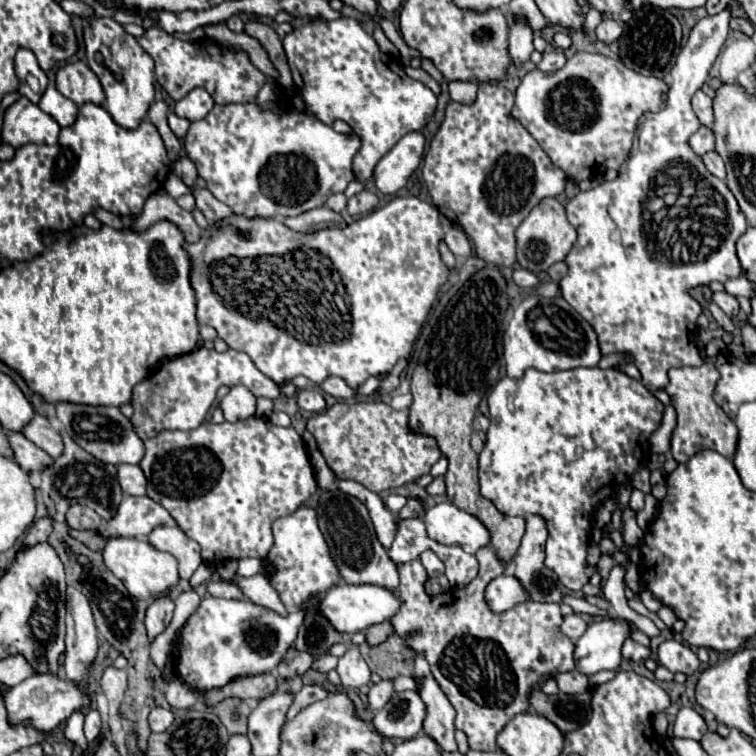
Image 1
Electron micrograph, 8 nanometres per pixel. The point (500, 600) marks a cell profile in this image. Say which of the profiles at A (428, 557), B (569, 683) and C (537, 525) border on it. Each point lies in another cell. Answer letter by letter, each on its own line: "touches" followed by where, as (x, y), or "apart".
A: apart
B: apart
C: touches (520, 582)

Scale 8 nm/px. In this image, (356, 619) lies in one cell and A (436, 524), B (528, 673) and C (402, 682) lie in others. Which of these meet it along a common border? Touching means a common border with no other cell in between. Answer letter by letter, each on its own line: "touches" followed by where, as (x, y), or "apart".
A: apart
B: touches (401, 604)
C: apart

